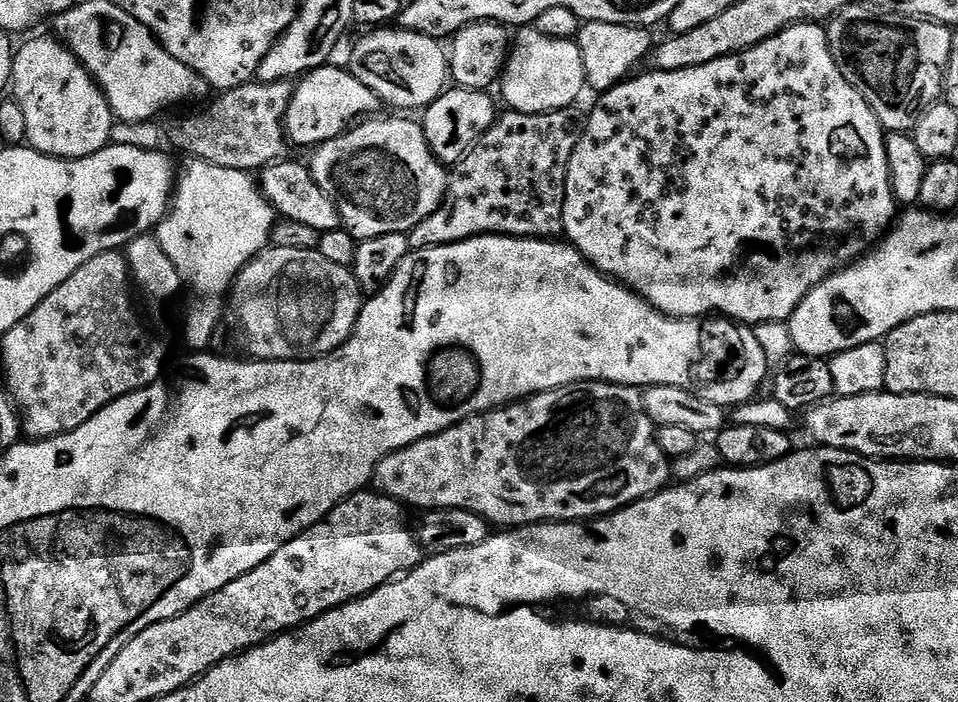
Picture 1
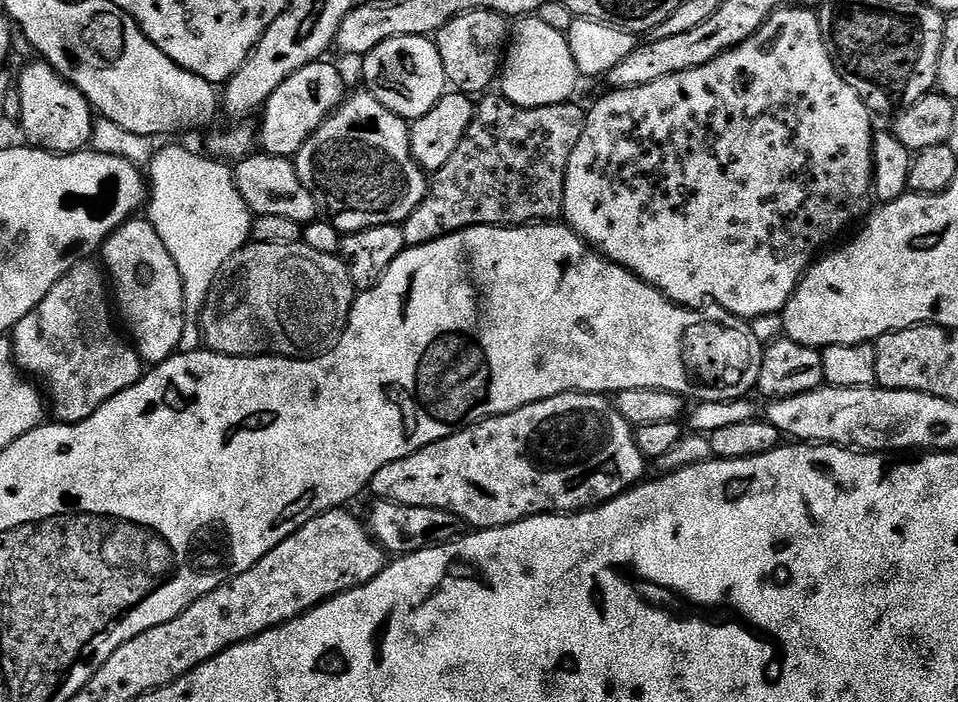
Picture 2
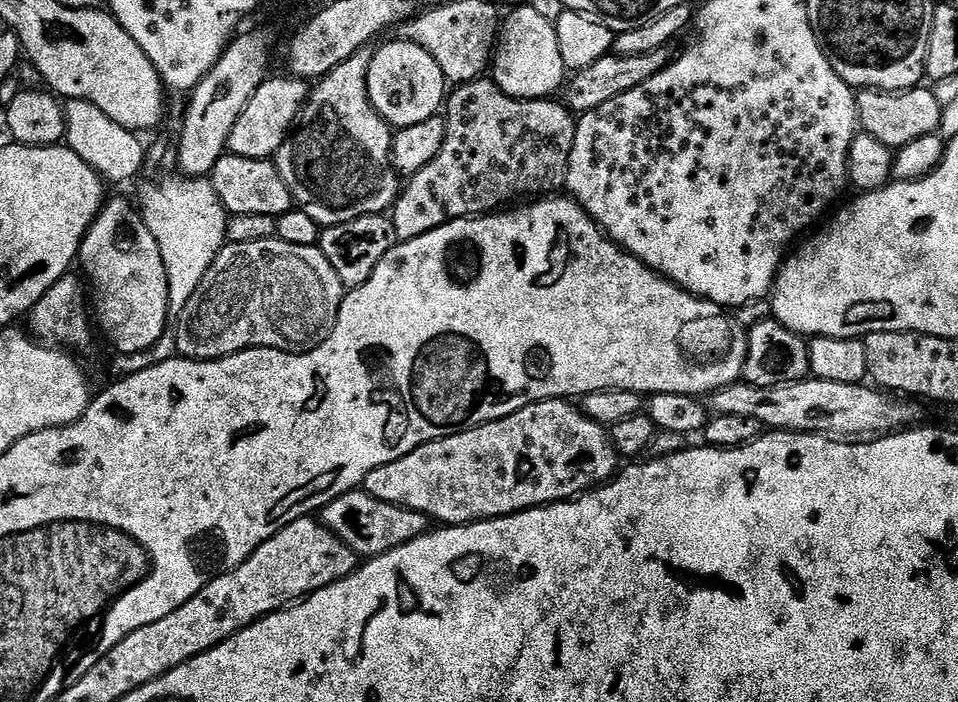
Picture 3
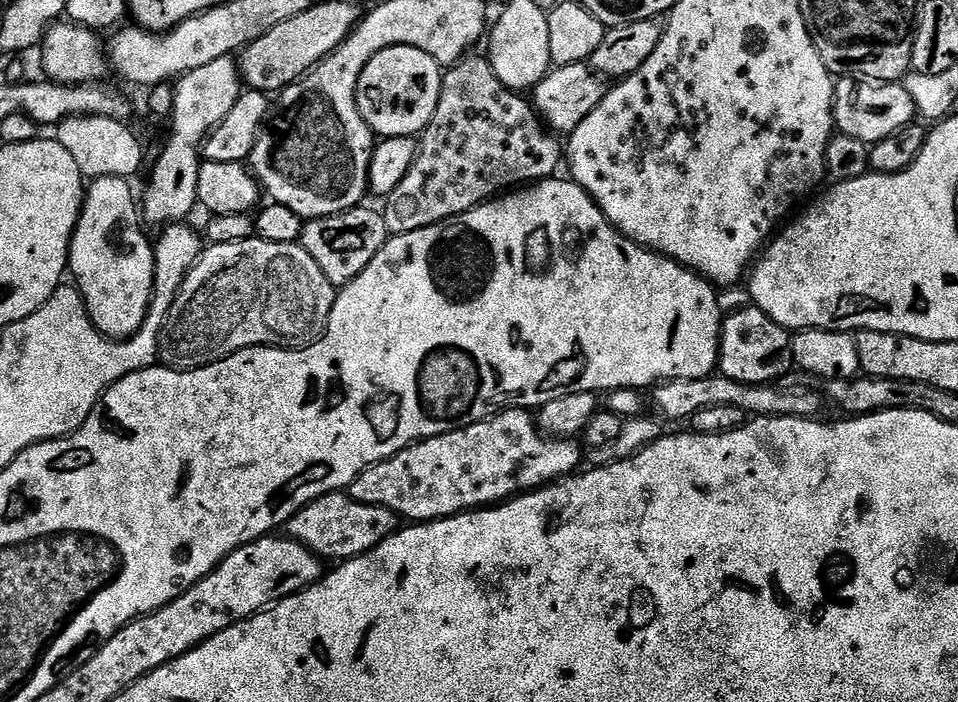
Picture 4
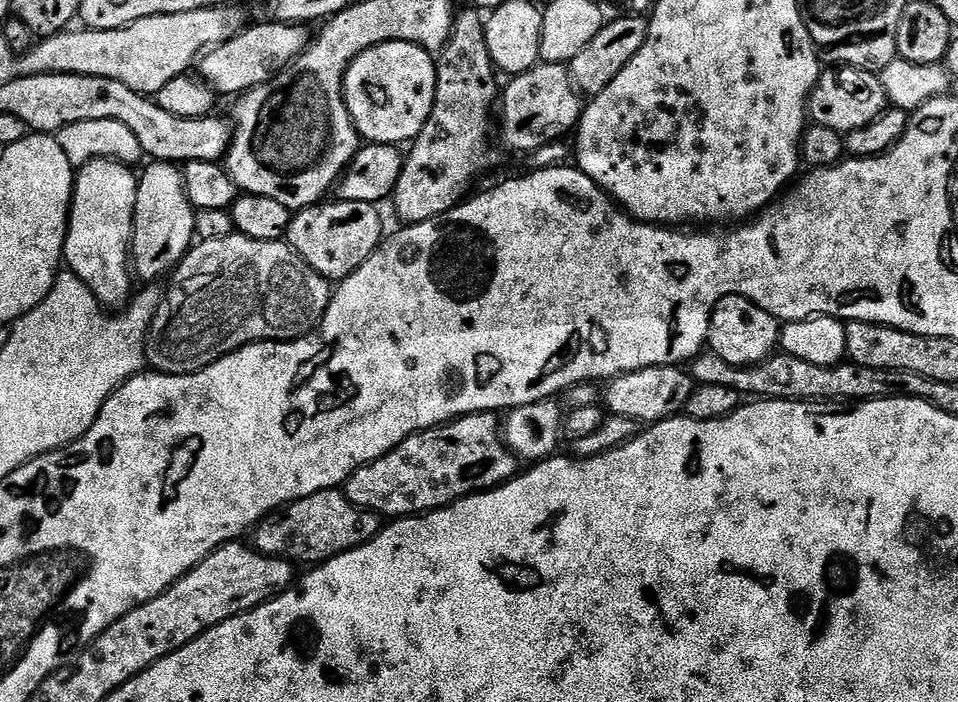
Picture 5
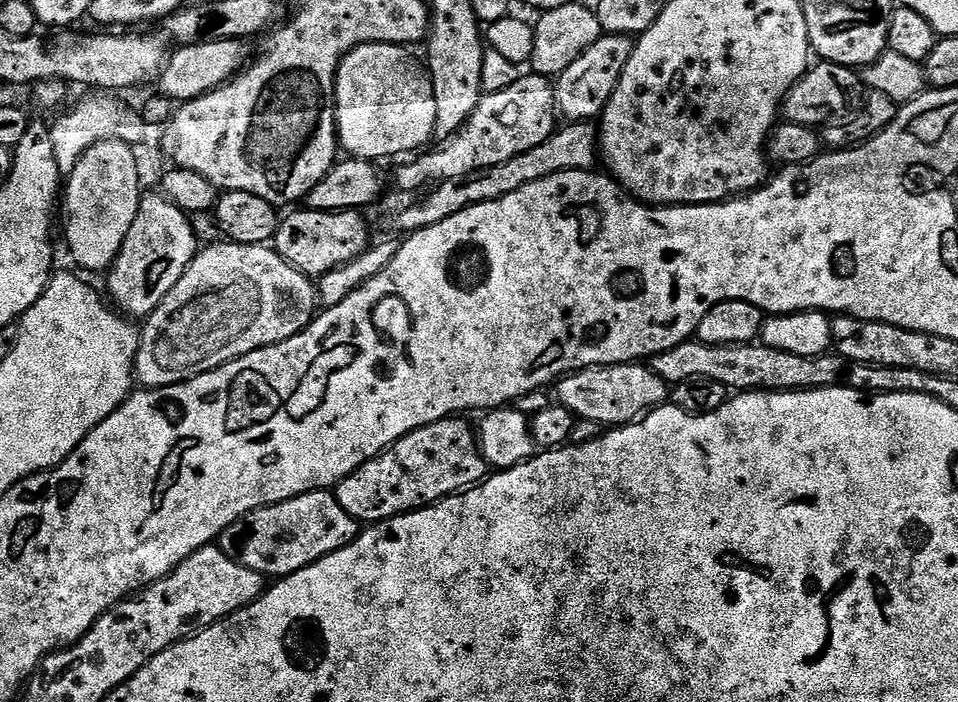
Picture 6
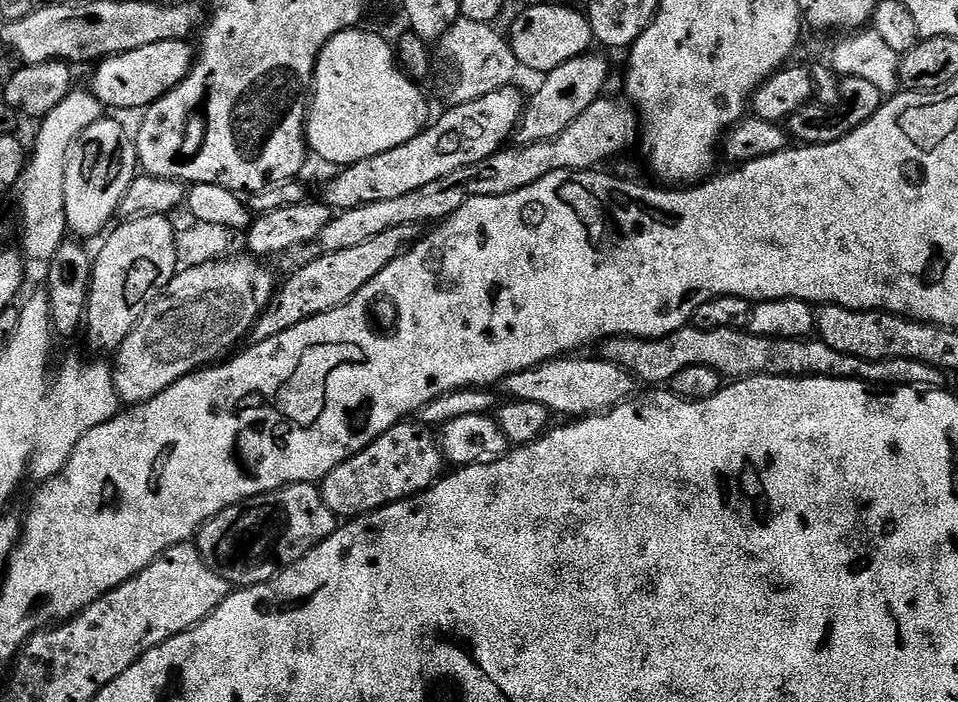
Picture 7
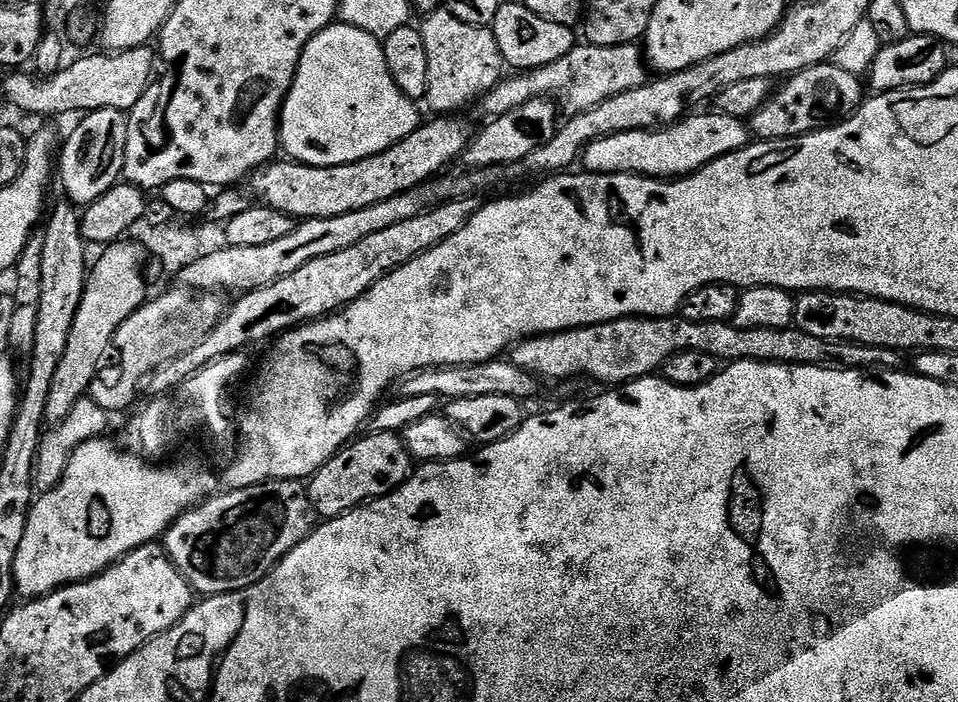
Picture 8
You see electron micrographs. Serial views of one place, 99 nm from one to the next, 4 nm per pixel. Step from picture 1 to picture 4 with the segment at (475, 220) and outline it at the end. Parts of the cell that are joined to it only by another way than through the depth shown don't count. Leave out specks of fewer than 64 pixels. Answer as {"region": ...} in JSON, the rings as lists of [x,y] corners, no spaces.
{"region":[[[469,54],[465,56],[464,59],[458,61],[457,64],[451,65],[451,67],[443,73],[440,81],[440,101],[436,107],[434,118],[430,118],[427,128],[425,128],[422,133],[422,143],[419,145],[416,161],[410,166],[406,178],[402,178],[402,182],[398,182],[398,186],[394,186],[394,190],[386,197],[385,204],[388,205],[382,208],[382,215],[388,227],[388,231],[392,236],[410,234],[414,230],[422,230],[426,226],[434,226],[438,222],[454,218],[458,214],[466,214],[471,208],[477,208],[479,204],[485,204],[486,201],[507,193],[517,186],[524,186],[529,182],[539,182],[555,177],[557,173],[559,173],[556,171],[562,168],[561,141],[559,144],[559,142],[556,141],[559,139],[542,123],[531,99],[513,92],[511,88],[507,88],[498,78],[498,74],[494,74],[491,59],[489,59],[487,55],[475,55],[476,54]]]}

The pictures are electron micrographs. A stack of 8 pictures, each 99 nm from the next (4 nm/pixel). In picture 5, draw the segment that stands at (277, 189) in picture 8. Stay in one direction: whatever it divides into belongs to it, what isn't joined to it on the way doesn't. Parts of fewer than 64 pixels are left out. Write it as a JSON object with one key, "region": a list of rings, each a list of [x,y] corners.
{"region":[[[541,62],[507,83],[498,100],[498,140],[500,136],[510,151],[531,154],[542,146],[563,141],[567,132],[575,133],[586,104],[570,79],[569,65]]]}

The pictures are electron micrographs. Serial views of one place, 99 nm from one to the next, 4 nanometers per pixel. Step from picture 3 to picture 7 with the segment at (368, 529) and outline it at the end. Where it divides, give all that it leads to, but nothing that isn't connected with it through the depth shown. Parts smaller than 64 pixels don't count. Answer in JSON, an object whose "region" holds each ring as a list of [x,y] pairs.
{"region":[[[291,484],[222,510],[201,526],[194,543],[204,557],[214,561],[215,567],[228,579],[229,585],[247,586],[274,579],[282,566],[298,562],[310,554],[310,550],[330,538],[337,527],[338,517],[332,513],[316,484]]]}

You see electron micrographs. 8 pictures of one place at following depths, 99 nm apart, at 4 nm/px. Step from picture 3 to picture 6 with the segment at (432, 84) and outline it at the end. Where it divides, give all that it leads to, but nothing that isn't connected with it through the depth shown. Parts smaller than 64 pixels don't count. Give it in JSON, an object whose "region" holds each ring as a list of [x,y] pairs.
{"region":[[[359,44],[356,48],[347,52],[340,61],[340,68],[336,71],[336,130],[338,133],[338,144],[344,148],[349,157],[357,160],[371,160],[380,162],[383,156],[396,156],[399,152],[412,152],[423,149],[431,136],[436,132],[436,99],[432,97],[432,81],[425,69],[420,68],[408,57],[409,49],[398,44]]]}

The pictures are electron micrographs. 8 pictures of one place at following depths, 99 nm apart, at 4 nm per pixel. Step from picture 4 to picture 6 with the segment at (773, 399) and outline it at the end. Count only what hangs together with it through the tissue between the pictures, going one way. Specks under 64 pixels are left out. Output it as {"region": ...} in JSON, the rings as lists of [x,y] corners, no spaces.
{"region":[[[633,362],[631,364],[595,364],[589,368],[579,368],[576,372],[570,372],[567,376],[561,376],[554,384],[554,396],[555,399],[560,403],[566,410],[570,410],[573,416],[579,418],[581,421],[589,420],[592,424],[604,424],[600,426],[623,426],[626,424],[633,423],[637,418],[643,417],[645,414],[652,411],[653,408],[658,408],[662,404],[669,403],[670,400],[670,386],[667,384],[662,377],[652,369],[647,363],[644,362]]]}

